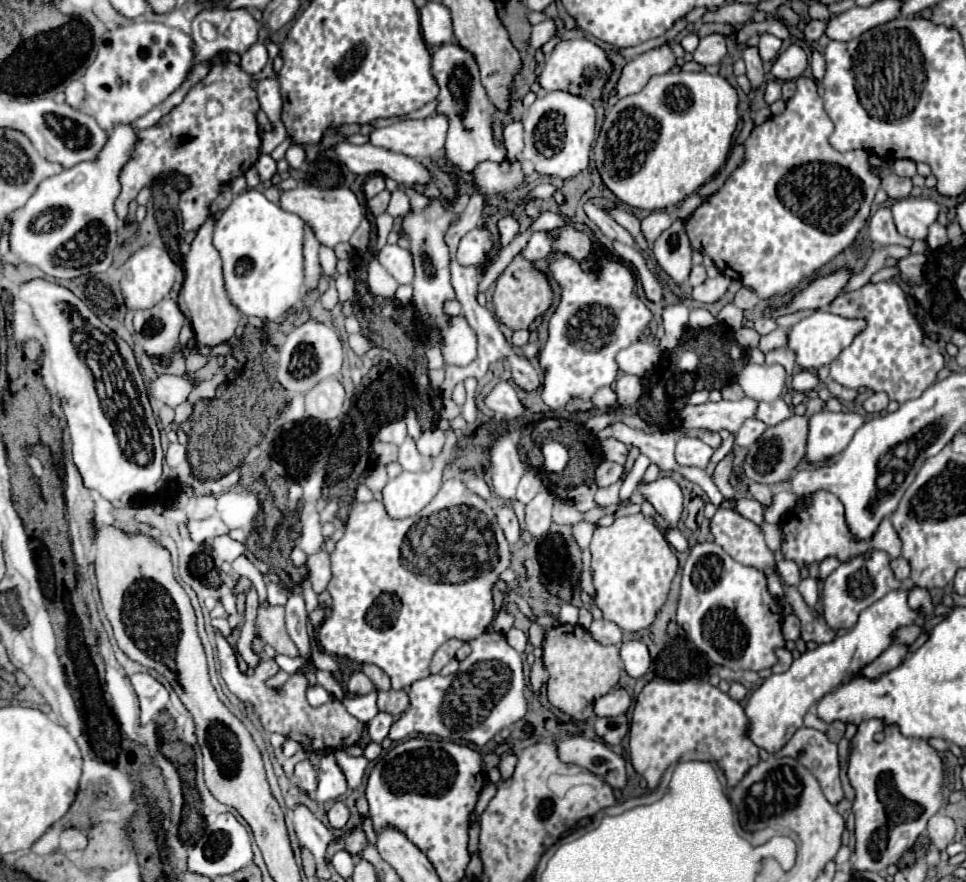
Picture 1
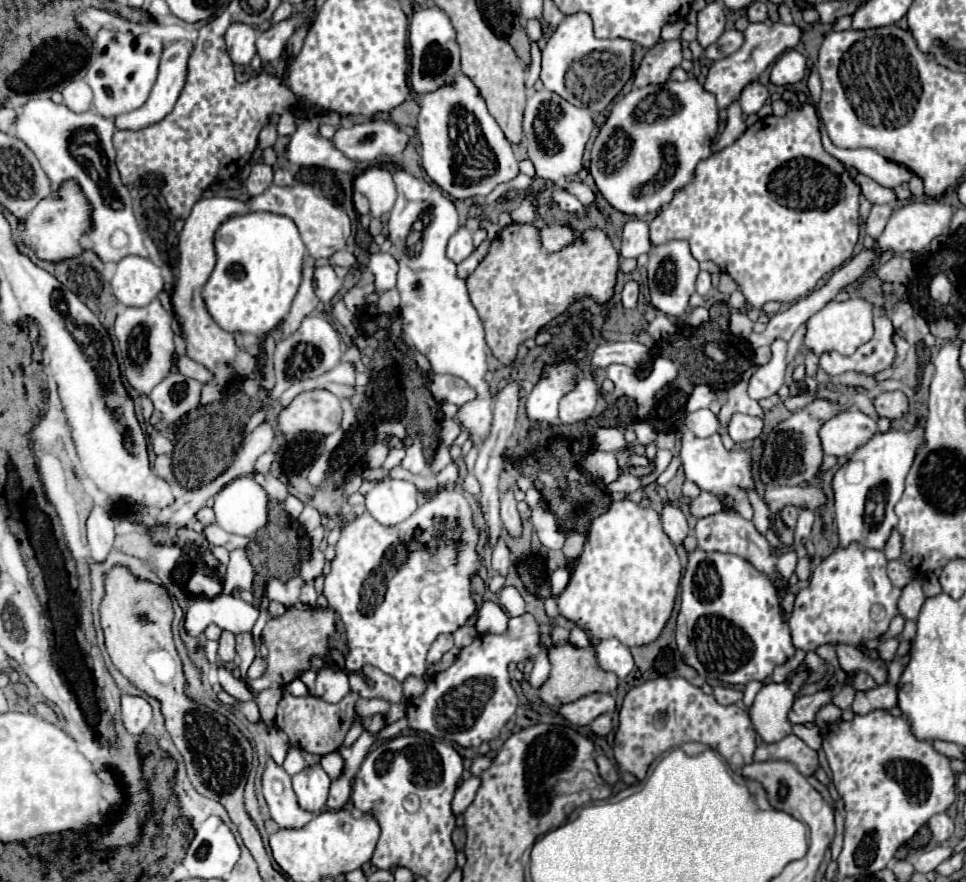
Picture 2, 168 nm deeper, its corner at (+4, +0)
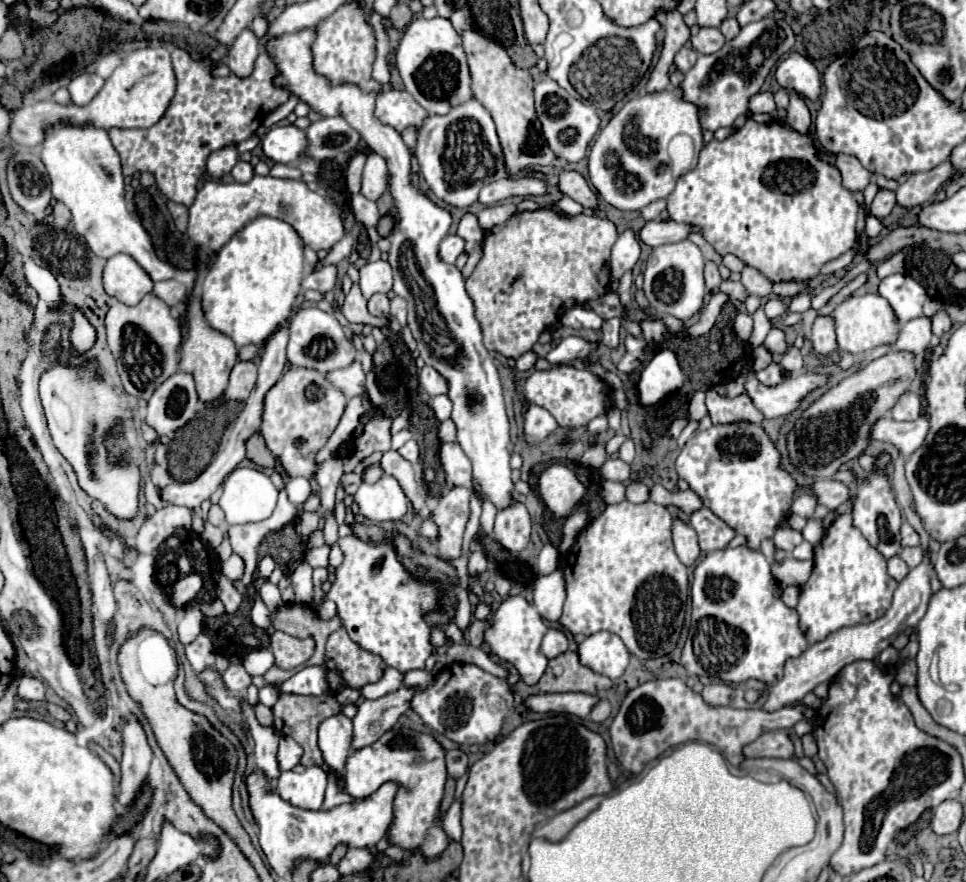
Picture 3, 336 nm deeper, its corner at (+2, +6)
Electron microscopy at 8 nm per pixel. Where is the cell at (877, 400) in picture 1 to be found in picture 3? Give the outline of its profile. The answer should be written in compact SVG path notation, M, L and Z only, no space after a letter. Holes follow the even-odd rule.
M904 392L898 402L894 404L894 408L890 410L890 416L894 420L916 420L918 416L922 416L922 402L918 392Z

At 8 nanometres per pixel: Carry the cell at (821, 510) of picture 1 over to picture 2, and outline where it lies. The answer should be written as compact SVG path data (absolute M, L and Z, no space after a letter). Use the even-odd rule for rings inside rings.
M892 530L888 542L886 542L886 558L894 560L894 558L902 558L902 534L898 530Z

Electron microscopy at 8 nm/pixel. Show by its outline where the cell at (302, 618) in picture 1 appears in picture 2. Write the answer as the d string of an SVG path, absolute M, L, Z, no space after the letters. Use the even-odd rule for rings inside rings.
M306 584L306 586L302 586L300 598L298 598L300 606L314 608L314 606L316 606L316 598L318 598L318 594L316 594L316 590L314 590L314 586L312 586L312 584Z

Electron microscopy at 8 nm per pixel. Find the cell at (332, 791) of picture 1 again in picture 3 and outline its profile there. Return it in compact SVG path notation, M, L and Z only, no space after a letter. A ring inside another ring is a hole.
M294 766L278 778L278 794L282 800L304 808L320 810L326 790L326 772L320 766Z

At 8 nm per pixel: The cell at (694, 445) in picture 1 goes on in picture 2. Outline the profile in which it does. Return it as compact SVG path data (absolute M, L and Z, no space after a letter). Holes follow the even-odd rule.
M708 436L708 438L686 438L680 446L680 458L684 466L686 480L694 482L700 490L710 492L720 498L724 512L738 512L746 520L752 520L752 504L748 500L748 492L756 488L754 476L752 476L752 454L750 450L732 448L726 450L720 436Z

